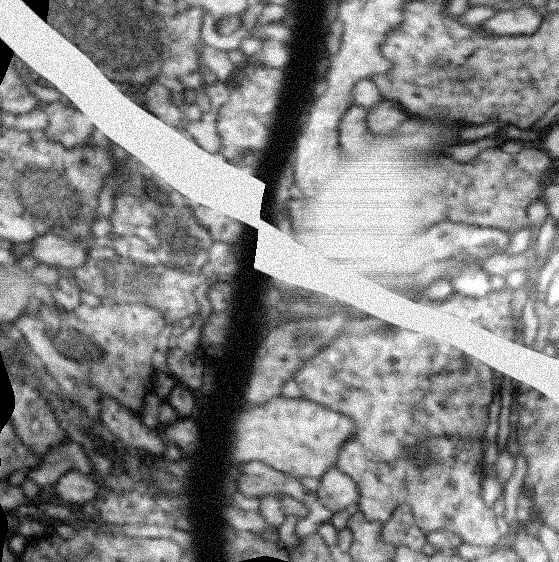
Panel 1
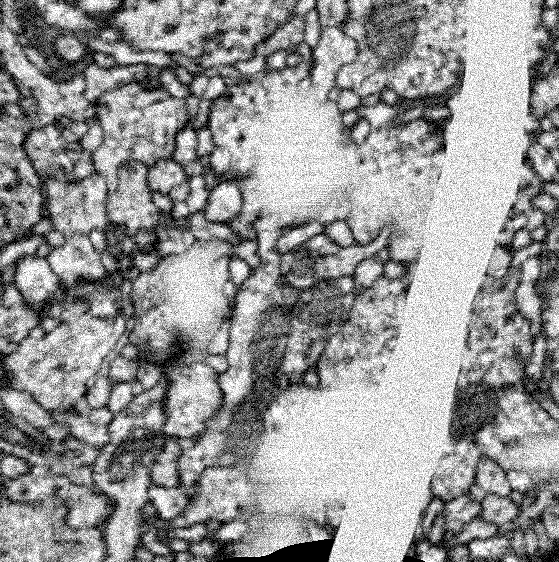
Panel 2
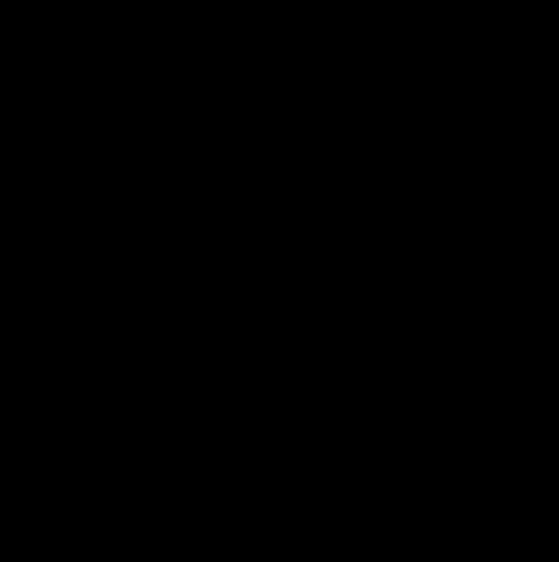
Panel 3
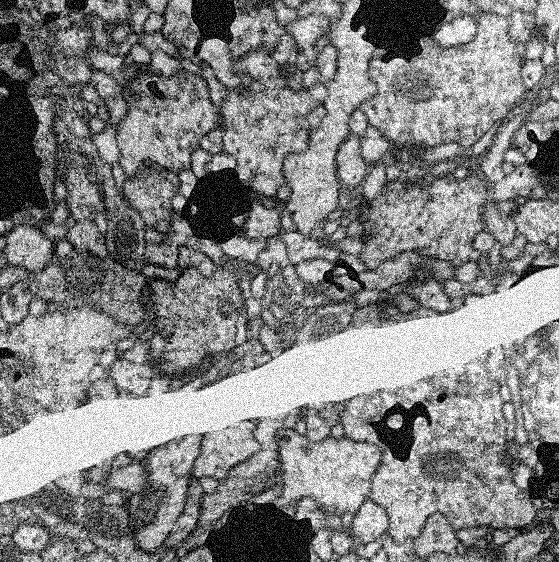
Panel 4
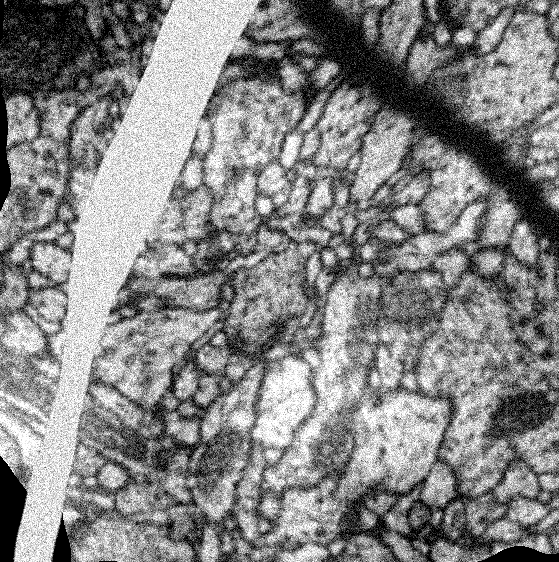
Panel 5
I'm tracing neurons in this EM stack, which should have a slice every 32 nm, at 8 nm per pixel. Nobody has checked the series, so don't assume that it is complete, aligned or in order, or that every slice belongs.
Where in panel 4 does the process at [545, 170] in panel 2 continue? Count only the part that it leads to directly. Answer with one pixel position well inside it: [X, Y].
[502, 227]

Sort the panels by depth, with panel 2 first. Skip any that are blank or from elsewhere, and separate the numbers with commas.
2, 5, 4, 1

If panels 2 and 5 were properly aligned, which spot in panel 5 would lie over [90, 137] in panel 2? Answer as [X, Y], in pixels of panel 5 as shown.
[201, 144]

